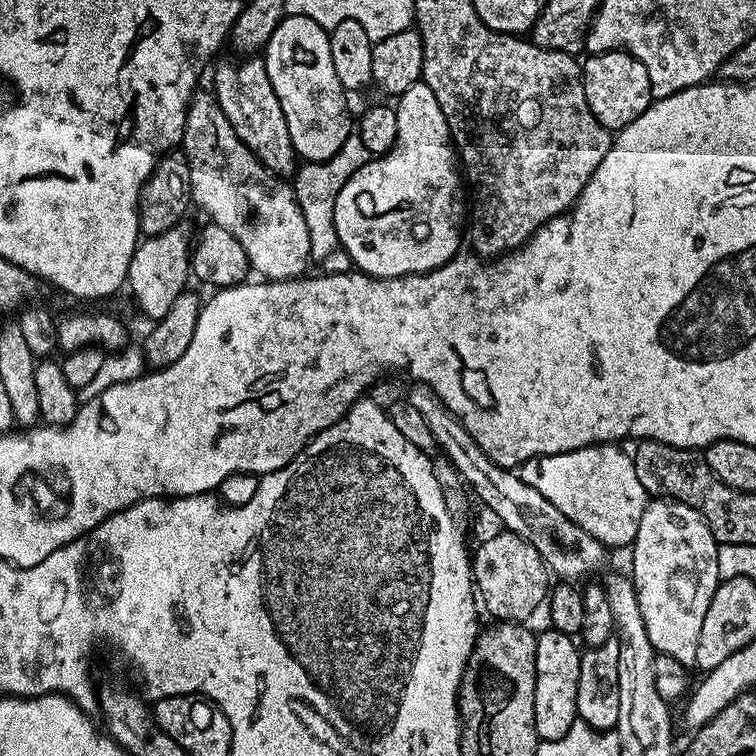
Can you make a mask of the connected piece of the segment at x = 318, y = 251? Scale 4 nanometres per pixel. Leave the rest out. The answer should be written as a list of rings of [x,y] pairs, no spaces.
[[[359,135],[349,136],[348,141],[329,160],[313,160],[304,162],[294,173],[294,191],[296,201],[302,210],[302,218],[306,218],[306,226],[310,230],[310,250],[312,260],[324,260],[332,251],[340,248],[340,239],[334,230],[334,202],[338,198],[338,190],[346,186],[346,182],[357,170],[370,159],[366,146],[362,146]]]

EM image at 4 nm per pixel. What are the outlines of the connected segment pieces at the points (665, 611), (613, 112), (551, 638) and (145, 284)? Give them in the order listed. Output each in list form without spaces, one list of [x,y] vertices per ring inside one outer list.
[[[667,498],[649,499],[638,525],[637,536],[630,545],[632,552],[630,579],[638,594],[638,606],[646,622],[646,634],[650,634],[650,642],[656,647],[657,653],[670,654],[670,658],[678,658],[678,662],[682,662],[685,666],[696,663],[702,622],[706,619],[706,610],[710,610],[710,598],[714,598],[716,587],[721,582],[718,574],[719,549],[720,545],[716,543],[714,534],[701,512],[682,502]]]
[[[598,52],[583,61],[584,89],[586,102],[590,102],[590,110],[594,110],[594,118],[602,122],[610,130],[619,130],[630,126],[638,114],[642,114],[651,106],[652,87],[650,74],[646,74],[646,66],[638,62],[629,52]]]
[[[549,627],[548,632],[540,632],[536,637],[536,681],[534,682],[534,722],[536,723],[536,734],[540,740],[557,740],[562,738],[570,730],[570,726],[578,719],[576,714],[576,703],[578,702],[578,670],[580,669],[581,649],[576,648],[576,640],[573,637],[562,634],[557,628]]]
[[[177,226],[166,230],[166,234],[149,236],[137,243],[128,267],[127,291],[136,295],[136,304],[151,318],[165,316],[174,306],[174,298],[185,291],[187,280],[192,271],[193,229]]]

